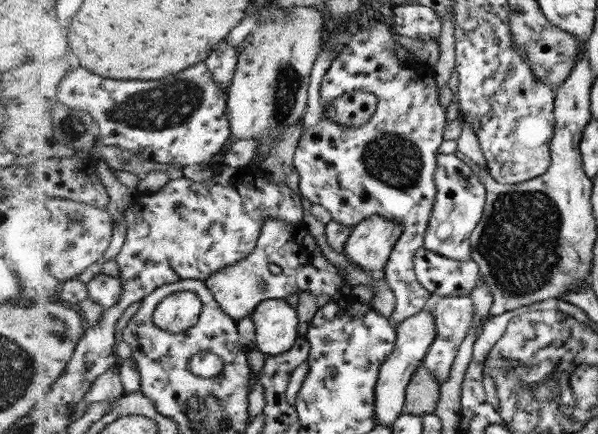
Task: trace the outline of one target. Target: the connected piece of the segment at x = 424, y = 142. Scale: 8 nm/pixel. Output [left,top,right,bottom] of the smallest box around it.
[293,19,446,324]

